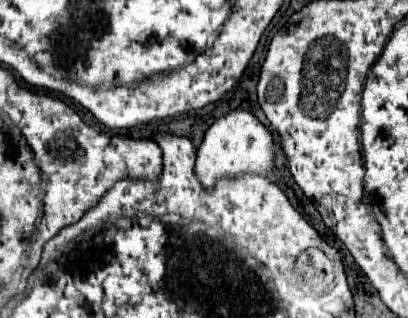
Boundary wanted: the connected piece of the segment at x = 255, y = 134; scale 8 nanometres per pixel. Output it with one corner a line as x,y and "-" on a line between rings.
234,109
216,119
212,127
206,131
204,143
198,149
196,175
206,189
212,189
214,183
222,177
236,177
242,173
270,175
270,169
274,167
272,147
274,141
272,135
266,131
266,127
250,111

